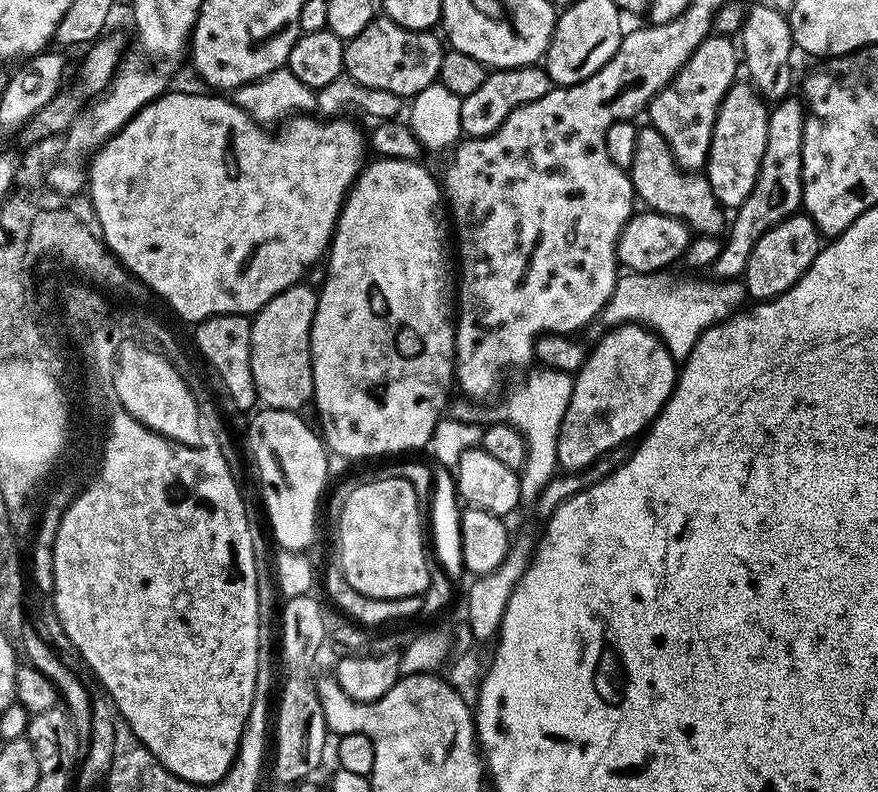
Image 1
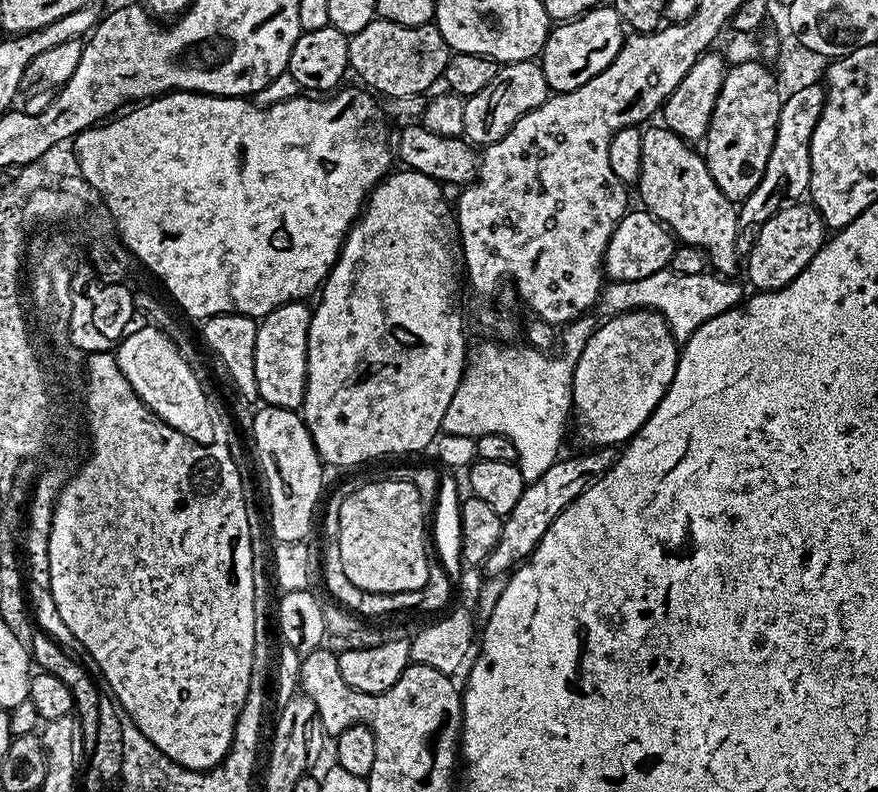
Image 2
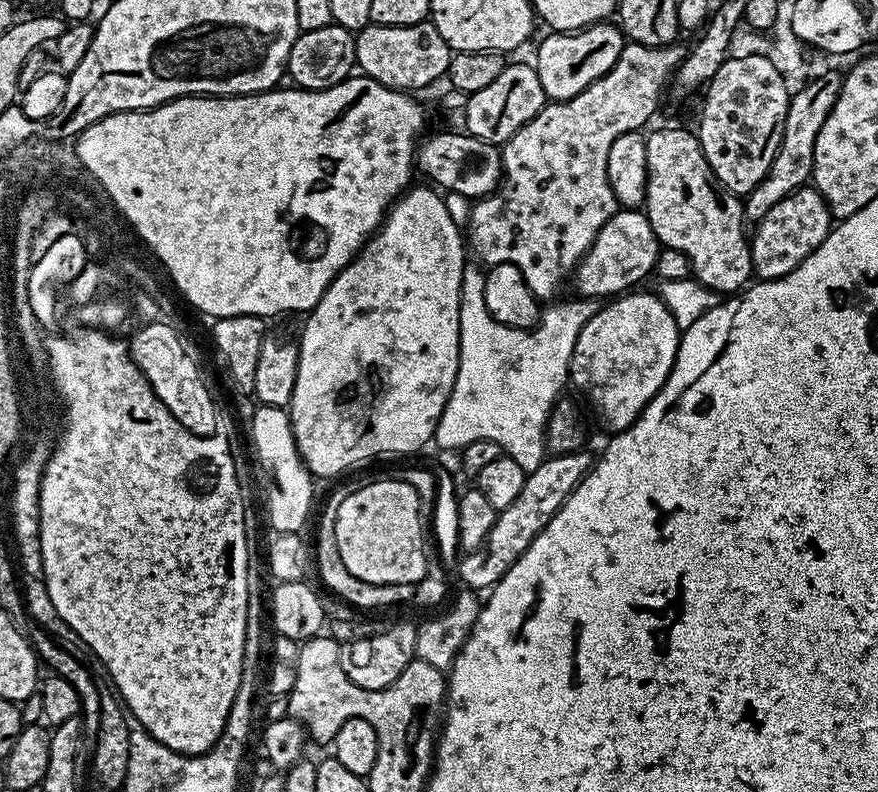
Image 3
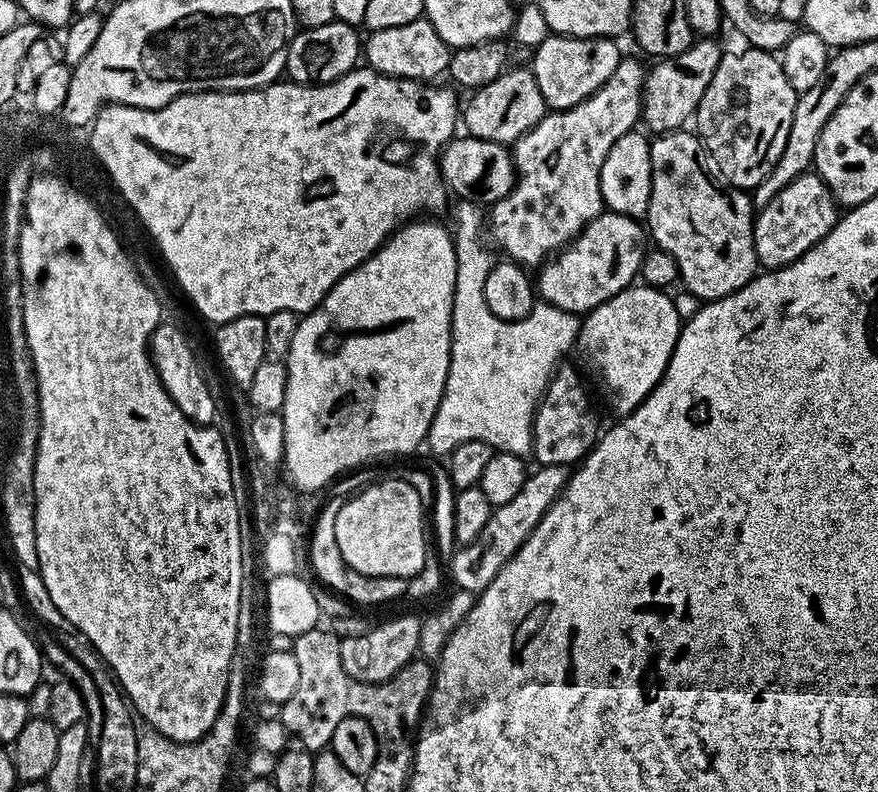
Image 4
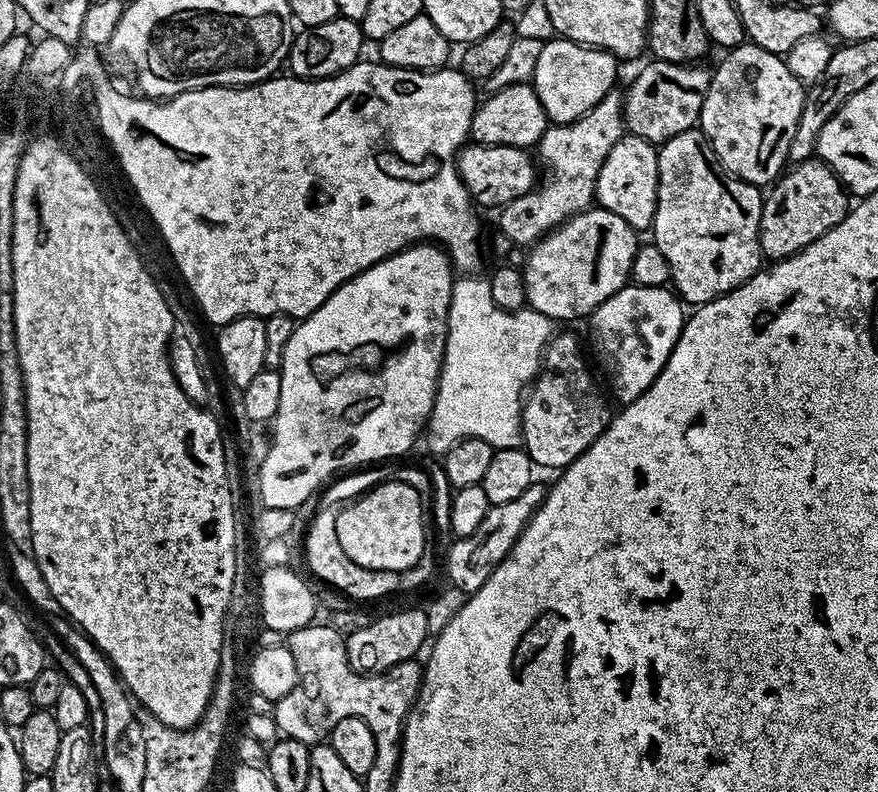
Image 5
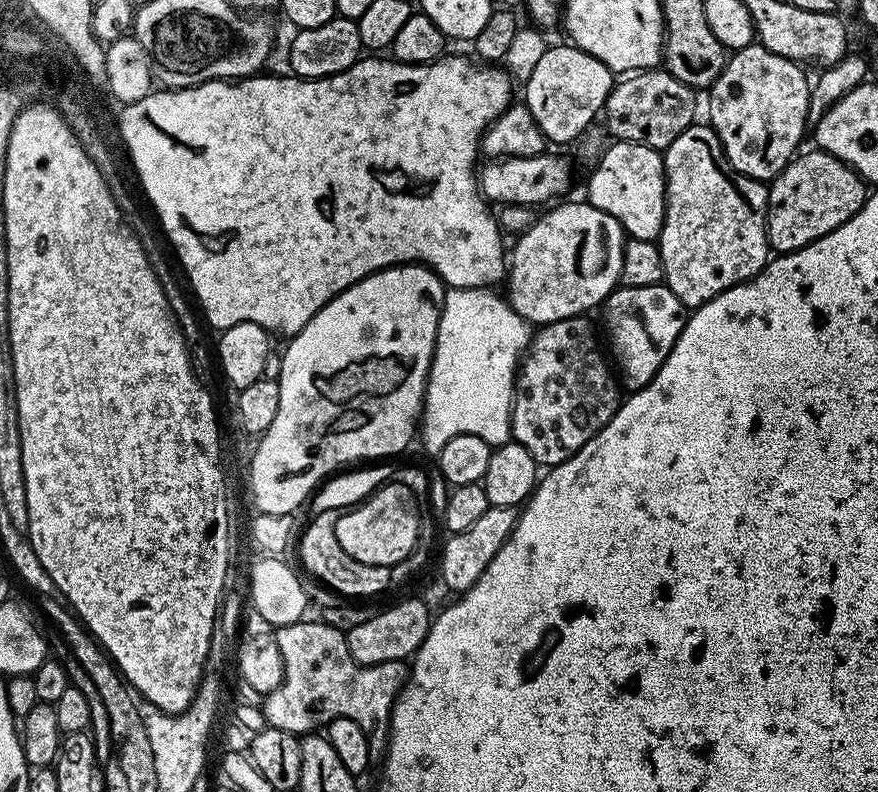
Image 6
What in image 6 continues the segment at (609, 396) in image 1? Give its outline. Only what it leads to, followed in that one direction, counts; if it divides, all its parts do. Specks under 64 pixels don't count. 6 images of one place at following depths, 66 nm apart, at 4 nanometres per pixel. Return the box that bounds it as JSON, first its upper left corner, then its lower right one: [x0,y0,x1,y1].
[602,283,684,390]

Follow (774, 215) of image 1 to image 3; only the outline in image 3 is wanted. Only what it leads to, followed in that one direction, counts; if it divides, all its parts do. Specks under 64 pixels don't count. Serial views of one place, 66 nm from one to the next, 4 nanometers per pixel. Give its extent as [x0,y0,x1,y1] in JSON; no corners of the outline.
[744,72,841,222]

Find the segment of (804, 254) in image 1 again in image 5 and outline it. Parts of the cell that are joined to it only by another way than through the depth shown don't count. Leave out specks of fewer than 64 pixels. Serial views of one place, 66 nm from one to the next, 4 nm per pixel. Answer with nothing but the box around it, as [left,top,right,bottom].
[759,158,850,262]

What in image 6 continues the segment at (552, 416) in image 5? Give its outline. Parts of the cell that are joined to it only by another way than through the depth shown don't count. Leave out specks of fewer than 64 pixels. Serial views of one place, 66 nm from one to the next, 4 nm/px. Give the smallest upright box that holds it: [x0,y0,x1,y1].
[511,315,621,466]

